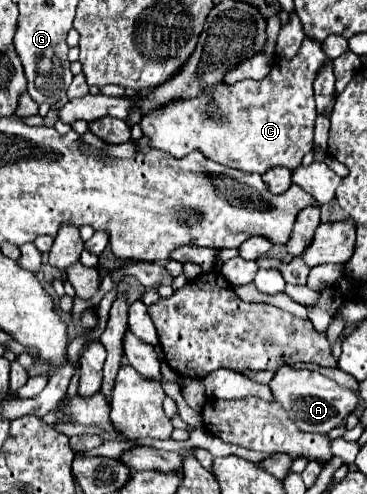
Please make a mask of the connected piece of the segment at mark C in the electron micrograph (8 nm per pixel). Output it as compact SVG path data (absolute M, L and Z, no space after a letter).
M306 38L294 58L274 62L268 78L220 84L202 90L192 100L174 100L144 116L140 124L142 132L154 148L176 158L200 150L210 160L242 172L266 174L266 170L276 166L294 170L300 166L304 154L314 148L316 106L312 82L324 60L326 54L320 42Z

